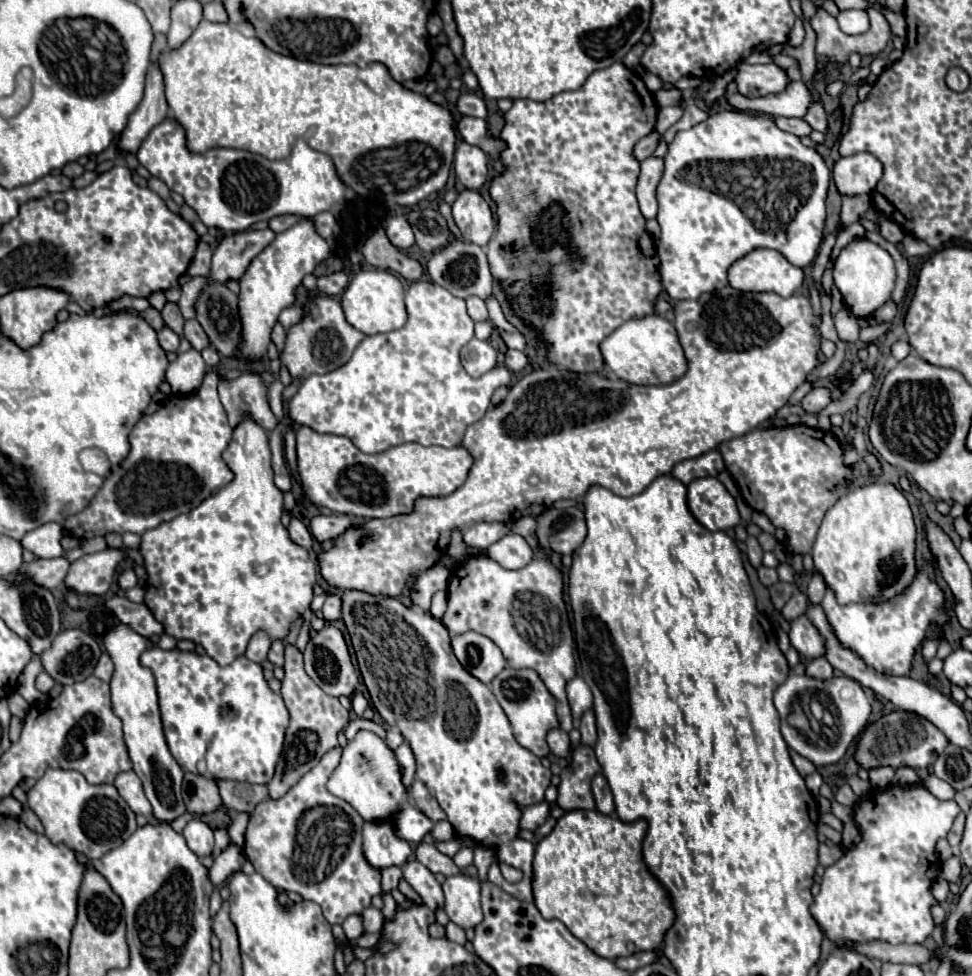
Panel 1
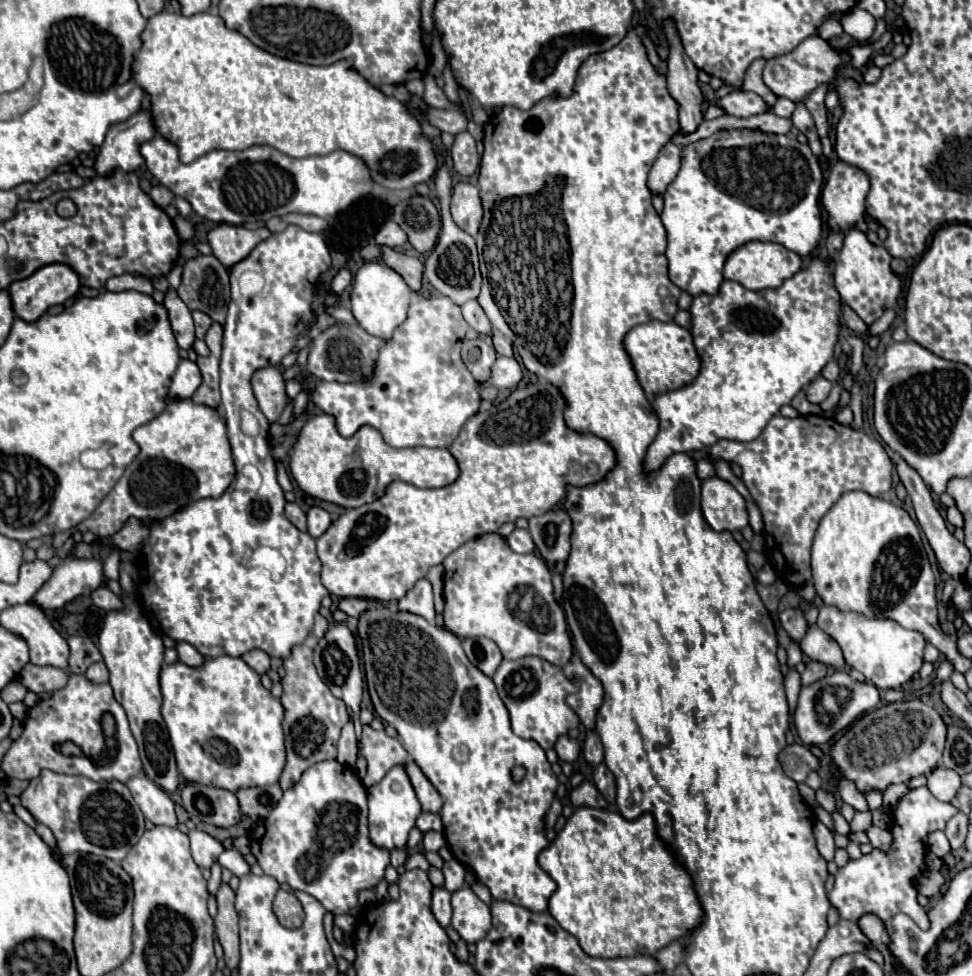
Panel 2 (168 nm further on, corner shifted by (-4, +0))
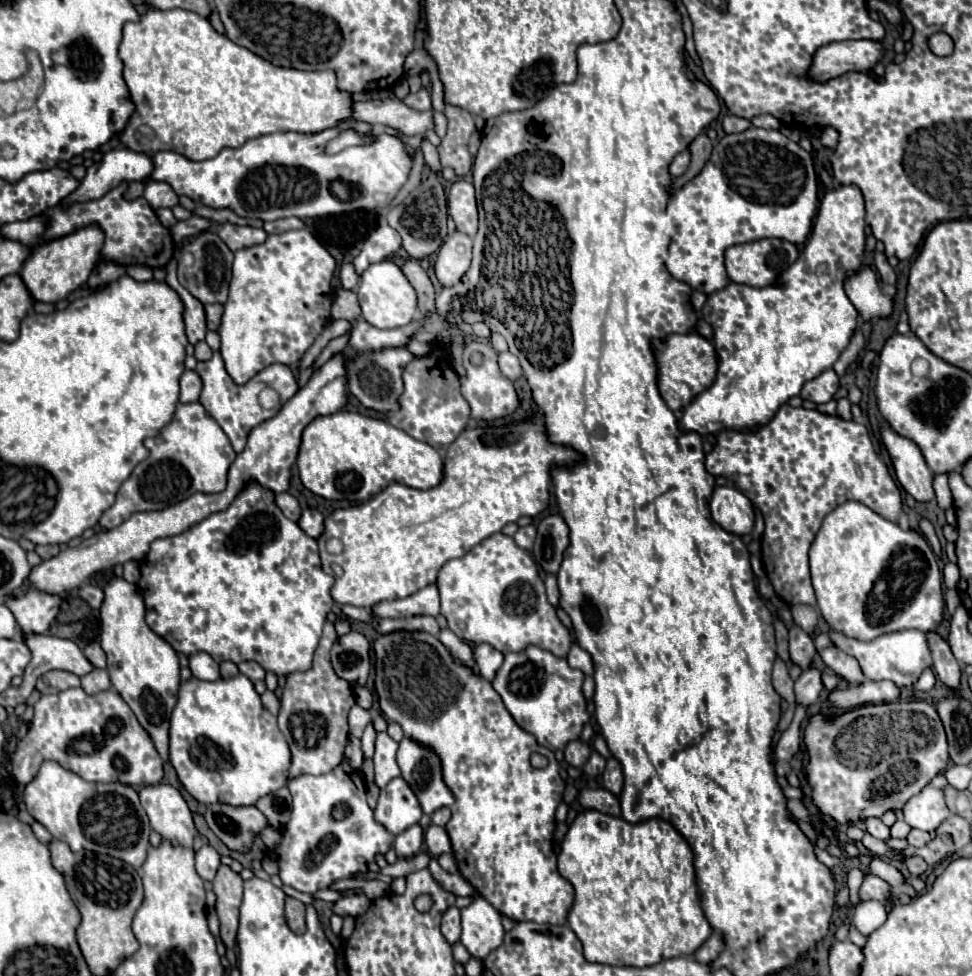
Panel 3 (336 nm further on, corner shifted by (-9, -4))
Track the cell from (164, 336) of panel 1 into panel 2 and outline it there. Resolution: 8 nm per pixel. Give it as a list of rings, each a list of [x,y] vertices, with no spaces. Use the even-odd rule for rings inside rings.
[[[168,289],[164,295],[164,305],[168,309],[168,317],[178,341],[180,349],[190,349],[194,343],[194,321],[192,311],[186,309],[186,303],[178,297],[176,289]]]

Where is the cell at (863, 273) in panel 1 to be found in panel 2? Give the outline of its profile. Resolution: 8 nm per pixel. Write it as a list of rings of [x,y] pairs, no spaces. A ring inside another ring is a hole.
[[[852,229],[844,237],[844,247],[840,249],[838,257],[834,259],[834,281],[836,289],[842,295],[842,301],[856,311],[856,315],[866,323],[872,325],[886,309],[890,309],[900,293],[900,279],[890,269],[890,253],[882,245],[872,245],[868,237]]]

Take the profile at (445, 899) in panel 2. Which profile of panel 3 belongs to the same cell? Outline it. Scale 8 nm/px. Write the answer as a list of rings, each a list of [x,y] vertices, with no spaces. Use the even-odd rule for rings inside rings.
[[[453,905],[443,913],[441,919],[441,931],[445,935],[445,939],[453,945],[459,941],[459,933],[461,933],[461,923],[459,923],[459,909]]]

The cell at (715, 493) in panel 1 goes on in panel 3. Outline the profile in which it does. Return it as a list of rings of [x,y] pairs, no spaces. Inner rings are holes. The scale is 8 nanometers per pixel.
[[[729,485],[717,487],[713,491],[709,507],[711,507],[713,521],[725,531],[735,535],[751,533],[753,521],[755,521],[753,505],[739,489]]]

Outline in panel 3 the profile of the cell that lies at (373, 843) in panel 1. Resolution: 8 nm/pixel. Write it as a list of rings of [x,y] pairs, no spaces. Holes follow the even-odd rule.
[[[395,777],[381,789],[377,807],[375,807],[375,821],[381,823],[391,835],[399,835],[405,829],[419,823],[423,811],[421,805],[407,785],[403,777]]]

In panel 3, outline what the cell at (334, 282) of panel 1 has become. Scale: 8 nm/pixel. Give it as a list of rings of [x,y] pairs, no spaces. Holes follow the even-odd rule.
[[[345,263],[343,267],[341,267],[341,285],[345,287],[345,289],[349,289],[349,291],[353,291],[353,289],[357,289],[357,283],[359,283],[359,277],[357,277],[357,273],[355,273],[355,269],[353,269],[353,265],[351,263]]]

